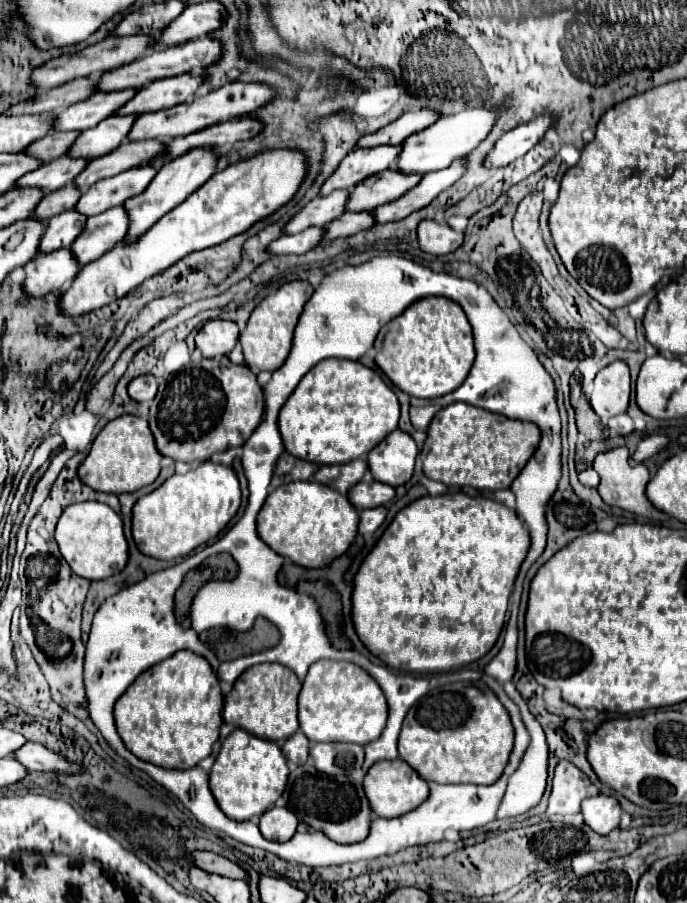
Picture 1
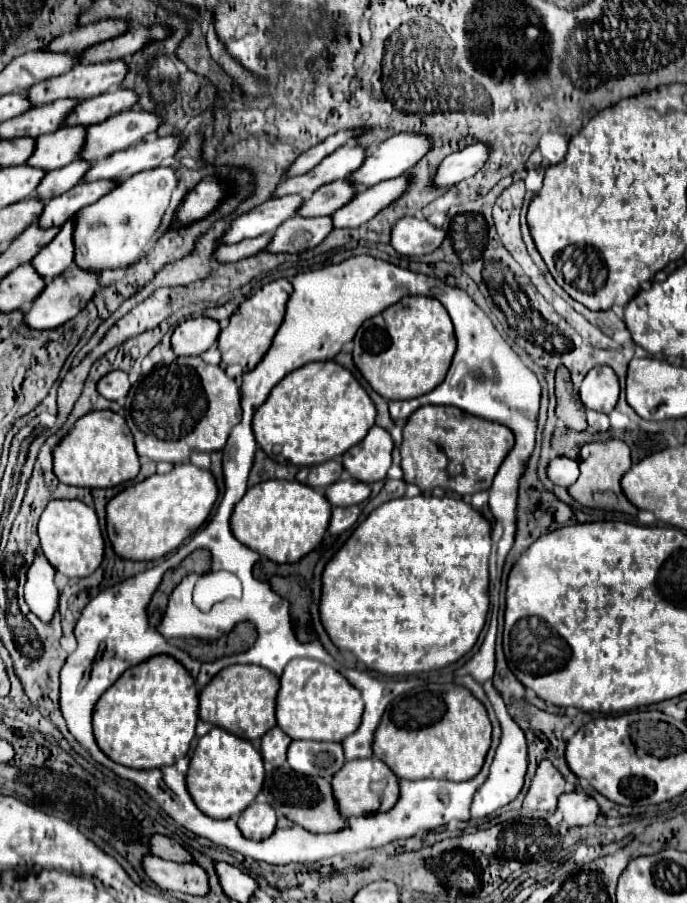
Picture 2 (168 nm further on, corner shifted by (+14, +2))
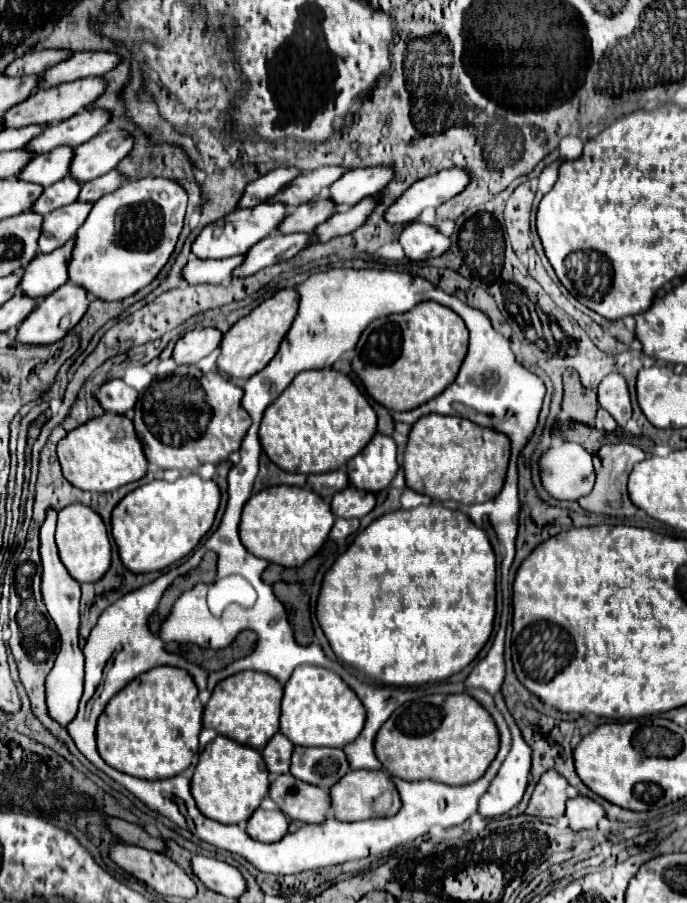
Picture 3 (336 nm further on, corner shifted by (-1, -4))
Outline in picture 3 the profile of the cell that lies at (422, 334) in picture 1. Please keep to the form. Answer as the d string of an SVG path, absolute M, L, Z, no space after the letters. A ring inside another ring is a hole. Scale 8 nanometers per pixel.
M418 302L404 314L368 324L356 344L352 370L378 404L388 410L412 410L436 398L454 382L466 352L468 330L462 318L442 304Z

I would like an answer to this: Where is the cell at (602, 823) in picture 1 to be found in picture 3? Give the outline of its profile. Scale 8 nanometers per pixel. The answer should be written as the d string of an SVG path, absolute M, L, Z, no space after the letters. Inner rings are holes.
M576 796L566 802L566 818L572 830L596 828L602 816L604 816L604 808L588 796Z

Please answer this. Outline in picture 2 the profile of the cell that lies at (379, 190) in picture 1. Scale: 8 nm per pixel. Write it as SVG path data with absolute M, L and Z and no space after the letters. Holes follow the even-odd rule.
M335 180L331 184L321 186L305 204L299 208L299 216L331 216L337 208L345 206L353 196L357 194L357 188L349 184L349 180Z

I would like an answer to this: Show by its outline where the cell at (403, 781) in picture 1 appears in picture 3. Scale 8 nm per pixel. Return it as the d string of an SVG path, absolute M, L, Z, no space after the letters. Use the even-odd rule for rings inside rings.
M352 770L352 772L348 772L344 778L340 778L340 782L336 782L336 786L332 786L330 802L332 802L334 818L344 820L344 822L372 818L372 804L376 804L376 808L384 816L396 814L402 806L400 796L398 796L390 776L382 770Z

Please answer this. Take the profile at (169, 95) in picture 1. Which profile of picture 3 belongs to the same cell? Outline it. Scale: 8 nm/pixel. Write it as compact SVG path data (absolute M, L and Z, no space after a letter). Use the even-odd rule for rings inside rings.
M82 110L72 118L66 118L60 124L52 124L44 128L44 134L38 134L24 146L24 150L32 150L32 154L44 154L58 146L76 148L86 140L94 138L100 128L108 124L108 114L104 110Z

